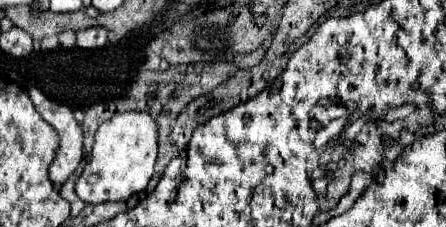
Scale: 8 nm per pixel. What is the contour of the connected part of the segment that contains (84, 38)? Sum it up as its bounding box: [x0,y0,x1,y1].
[75,28,107,50]

